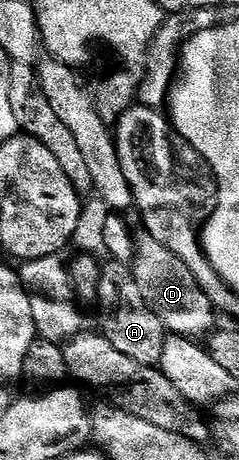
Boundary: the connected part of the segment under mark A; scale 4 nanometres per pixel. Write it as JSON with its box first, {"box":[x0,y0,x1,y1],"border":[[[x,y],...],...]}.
{"box":[95,259,167,366],"border":[[[109,259],[102,264],[95,308],[101,316],[99,332],[111,341],[111,347],[136,363],[160,366],[167,330],[155,311],[145,305],[139,283],[135,283],[132,268],[126,262]]]}

